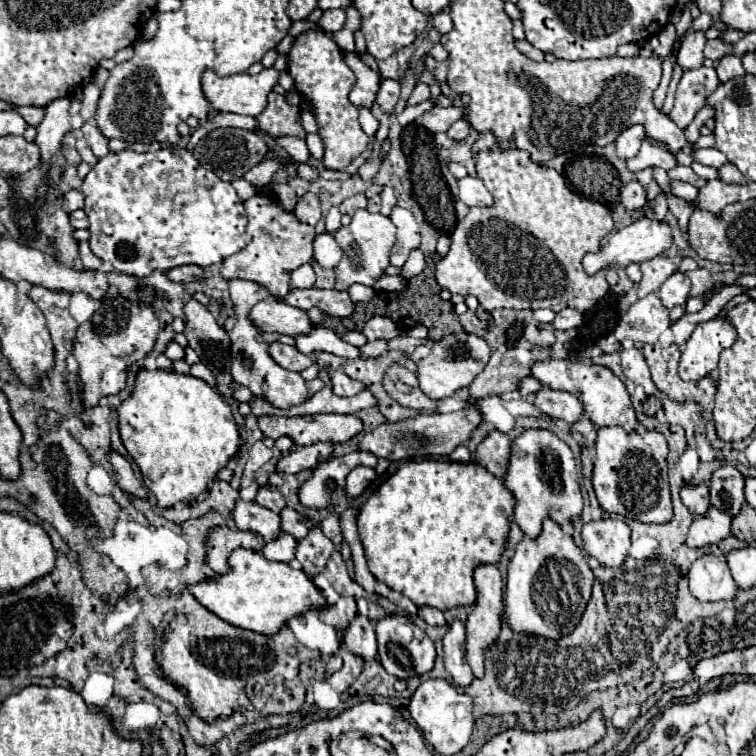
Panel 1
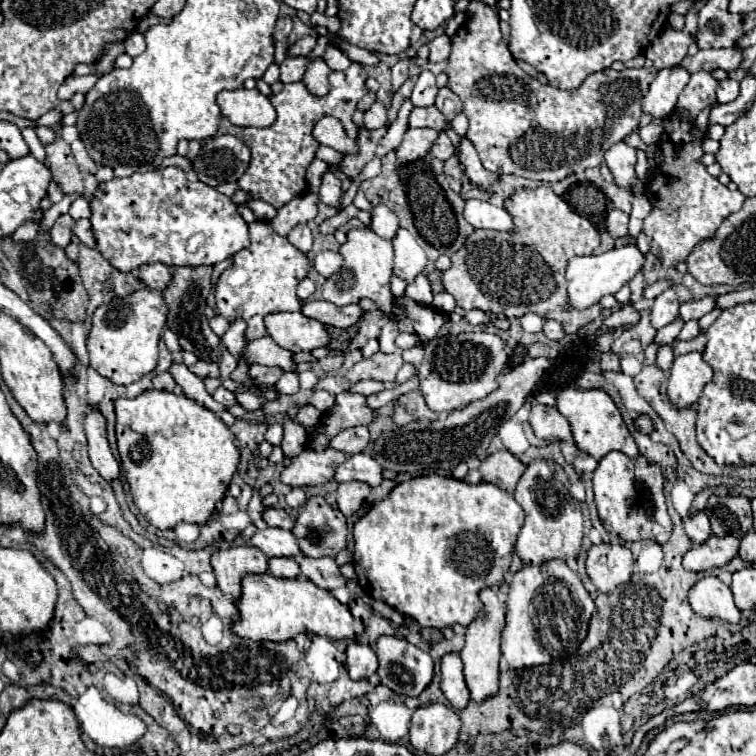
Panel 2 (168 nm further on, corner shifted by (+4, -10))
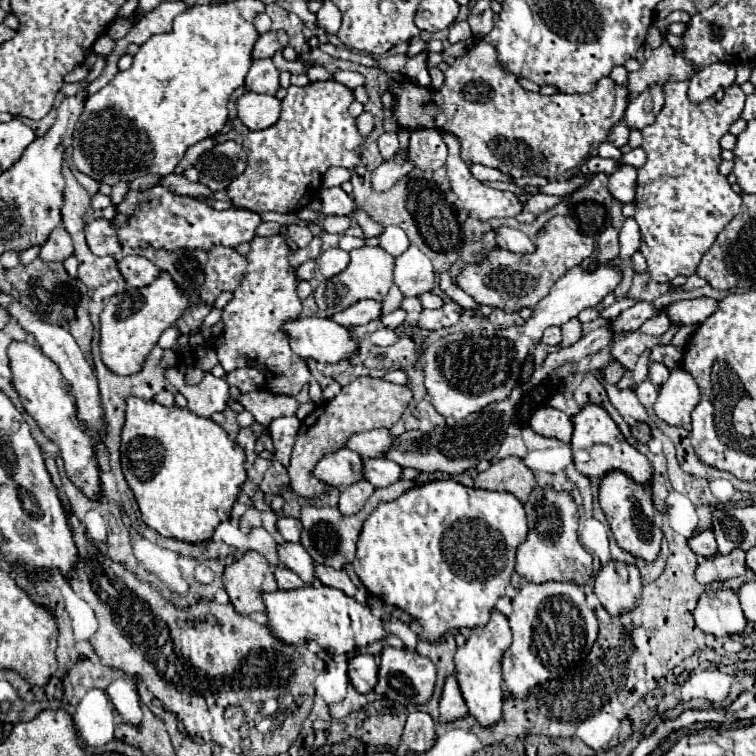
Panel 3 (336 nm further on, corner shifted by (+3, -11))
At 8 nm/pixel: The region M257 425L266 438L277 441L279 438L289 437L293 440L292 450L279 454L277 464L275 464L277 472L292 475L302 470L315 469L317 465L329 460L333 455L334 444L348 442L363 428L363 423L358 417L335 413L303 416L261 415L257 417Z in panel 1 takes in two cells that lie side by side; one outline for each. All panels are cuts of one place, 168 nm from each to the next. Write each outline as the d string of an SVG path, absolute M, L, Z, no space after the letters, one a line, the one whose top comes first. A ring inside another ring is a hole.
M335 413L303 416L261 415L257 417L257 425L264 437L276 441L282 437L289 437L293 440L294 445L299 446L308 446L317 442L330 442L332 444L348 442L363 428L363 423L358 417Z
M317 442L308 446L294 445L289 452L279 454L275 468L277 472L292 475L302 470L315 469L332 457L333 446L330 442Z

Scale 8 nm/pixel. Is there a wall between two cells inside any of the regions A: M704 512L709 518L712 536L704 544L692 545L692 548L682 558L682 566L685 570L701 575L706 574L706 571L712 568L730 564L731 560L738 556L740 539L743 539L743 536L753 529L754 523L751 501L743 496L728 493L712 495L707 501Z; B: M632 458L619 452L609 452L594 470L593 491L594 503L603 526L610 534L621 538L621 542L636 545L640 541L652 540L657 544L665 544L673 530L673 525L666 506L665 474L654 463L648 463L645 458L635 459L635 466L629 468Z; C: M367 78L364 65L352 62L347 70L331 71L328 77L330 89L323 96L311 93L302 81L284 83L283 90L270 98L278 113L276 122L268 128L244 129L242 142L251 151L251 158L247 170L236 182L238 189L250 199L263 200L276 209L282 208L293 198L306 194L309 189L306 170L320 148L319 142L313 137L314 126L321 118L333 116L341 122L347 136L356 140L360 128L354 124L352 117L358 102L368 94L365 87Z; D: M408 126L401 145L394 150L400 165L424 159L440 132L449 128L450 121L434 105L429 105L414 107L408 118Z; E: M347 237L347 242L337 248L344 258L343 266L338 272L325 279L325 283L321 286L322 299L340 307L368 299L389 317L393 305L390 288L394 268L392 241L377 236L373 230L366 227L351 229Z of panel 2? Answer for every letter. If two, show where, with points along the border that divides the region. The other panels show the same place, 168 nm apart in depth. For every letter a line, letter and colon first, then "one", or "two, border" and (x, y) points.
A: two, border (712, 535), (722, 537), (730, 534), (739, 539)
B: one
C: one
D: two, border (409, 128), (418, 126), (430, 127), (439, 132)
E: one

